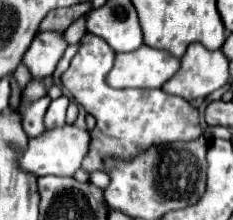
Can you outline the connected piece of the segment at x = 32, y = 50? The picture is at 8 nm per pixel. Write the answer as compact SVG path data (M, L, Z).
M39 32L25 52L23 64L29 66L33 76L51 76L67 46L63 32Z

